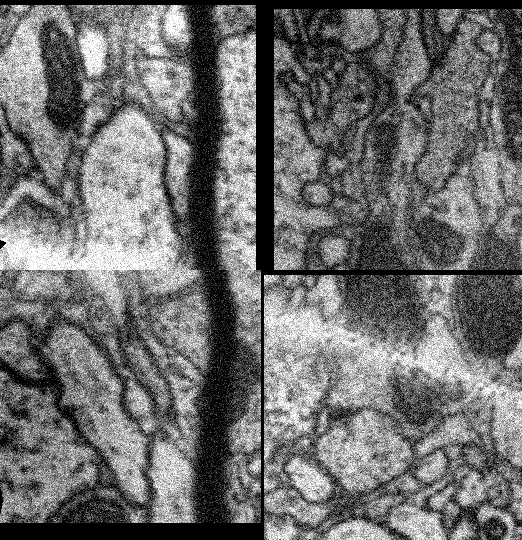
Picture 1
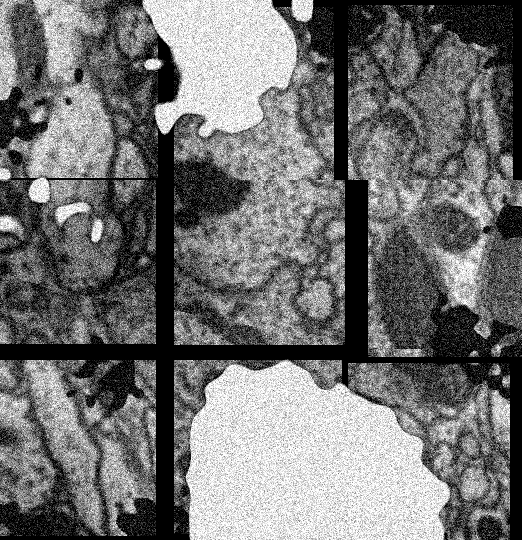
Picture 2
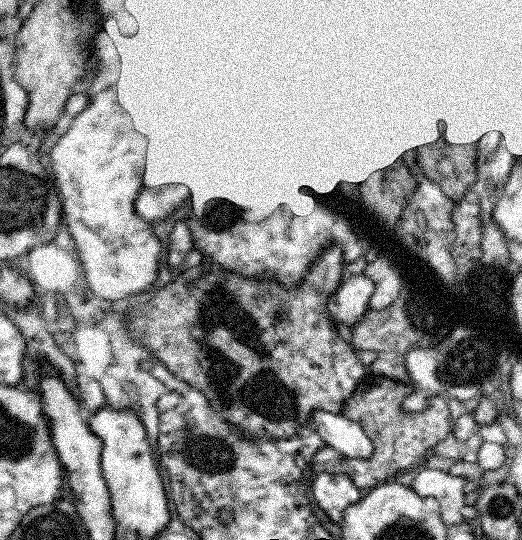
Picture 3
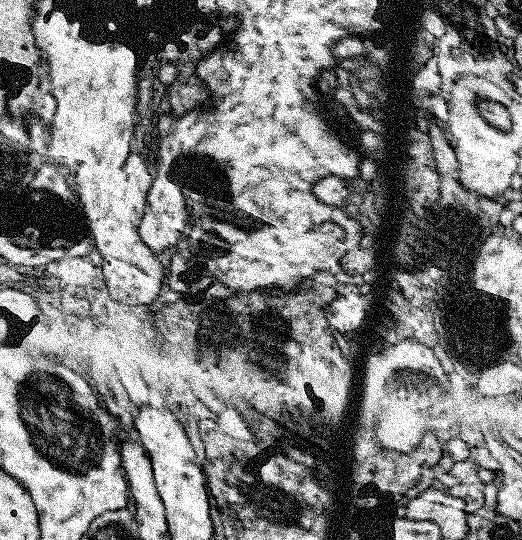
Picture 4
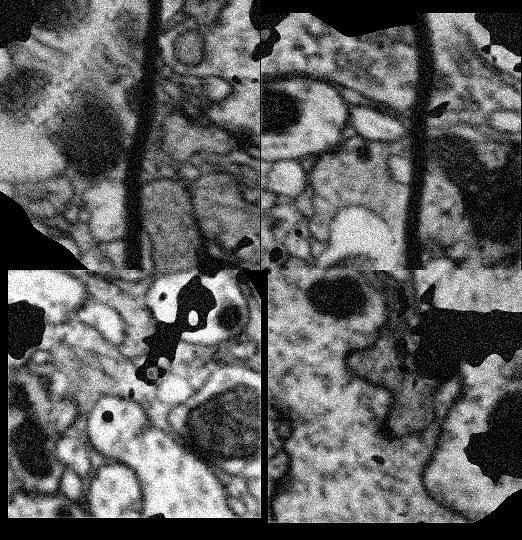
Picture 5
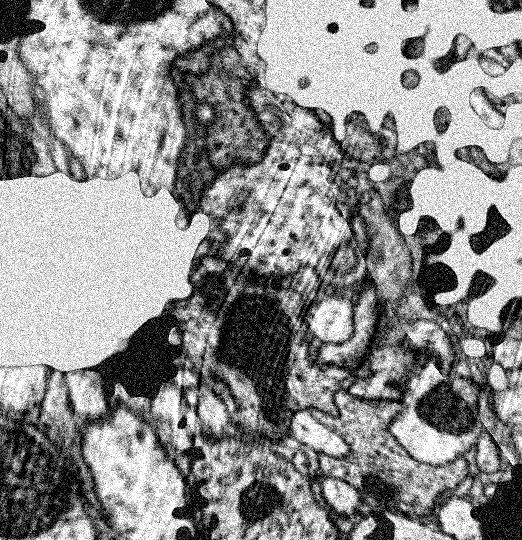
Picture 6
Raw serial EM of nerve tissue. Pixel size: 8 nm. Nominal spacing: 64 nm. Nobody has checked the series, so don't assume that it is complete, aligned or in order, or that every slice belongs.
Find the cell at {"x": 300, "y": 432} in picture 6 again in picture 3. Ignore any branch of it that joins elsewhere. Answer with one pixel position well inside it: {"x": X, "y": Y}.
{"x": 345, "y": 436}

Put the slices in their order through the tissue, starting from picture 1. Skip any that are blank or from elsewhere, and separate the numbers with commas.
1, 2, 3, 4, 5, 6

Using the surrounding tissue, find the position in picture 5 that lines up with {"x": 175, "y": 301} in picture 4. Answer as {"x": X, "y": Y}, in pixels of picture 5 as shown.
{"x": 71, "y": 434}

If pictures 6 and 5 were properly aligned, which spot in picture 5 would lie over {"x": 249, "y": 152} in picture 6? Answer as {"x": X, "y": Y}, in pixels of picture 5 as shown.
{"x": 359, "y": 352}

